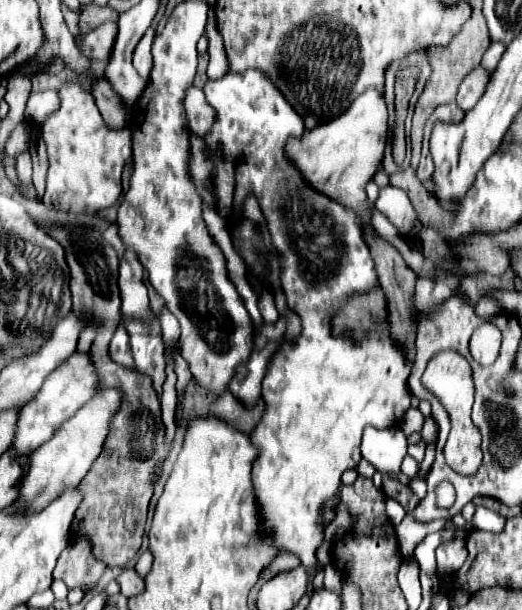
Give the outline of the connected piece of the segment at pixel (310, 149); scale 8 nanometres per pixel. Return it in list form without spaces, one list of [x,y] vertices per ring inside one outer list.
[[[366,90],[358,96],[352,106],[334,120],[328,120],[312,130],[306,130],[302,138],[288,140],[284,152],[288,160],[294,162],[304,182],[316,192],[344,204],[354,212],[362,212],[366,204],[366,184],[378,170],[382,162],[382,152],[386,144],[386,104],[382,94],[376,90]]]

